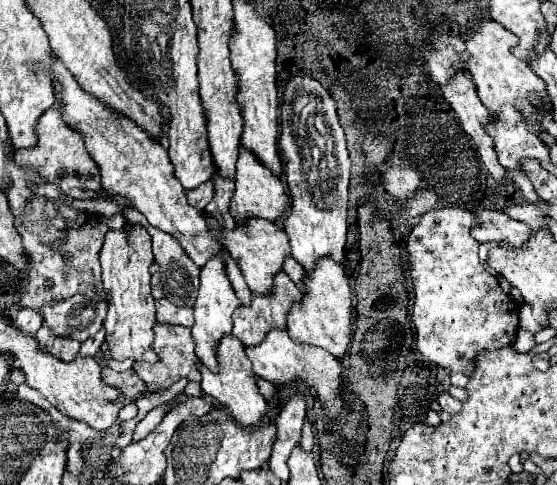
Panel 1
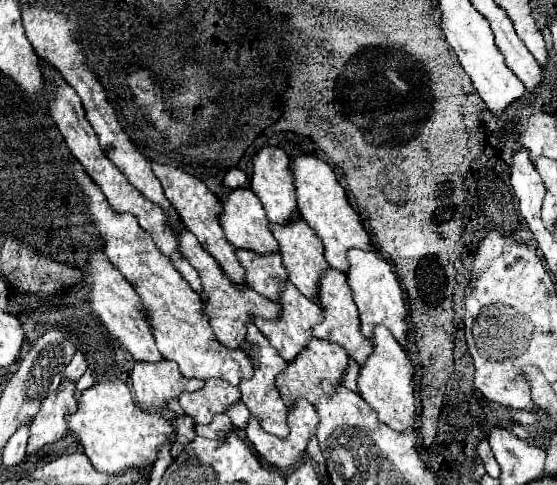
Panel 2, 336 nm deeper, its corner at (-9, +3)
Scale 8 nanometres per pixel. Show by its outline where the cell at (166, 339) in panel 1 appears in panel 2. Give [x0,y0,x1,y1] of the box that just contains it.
[180,378,240,424]

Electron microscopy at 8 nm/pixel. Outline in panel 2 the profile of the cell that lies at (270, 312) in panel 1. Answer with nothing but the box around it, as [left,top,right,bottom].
[276,338,348,404]

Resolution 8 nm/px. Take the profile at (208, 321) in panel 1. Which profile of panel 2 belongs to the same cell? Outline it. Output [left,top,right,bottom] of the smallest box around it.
[240,322,288,436]

